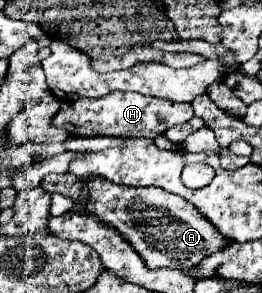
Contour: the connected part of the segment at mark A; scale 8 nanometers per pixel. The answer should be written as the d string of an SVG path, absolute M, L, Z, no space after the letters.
M46 174L40 186L52 194L60 192L68 198L78 198L82 188L90 192L88 210L102 218L104 224L116 228L132 248L142 256L148 268L178 268L190 270L208 254L226 246L226 238L214 230L214 226L184 198L170 194L162 188L128 188L120 184L112 184L104 178L92 178L88 186L72 174Z

